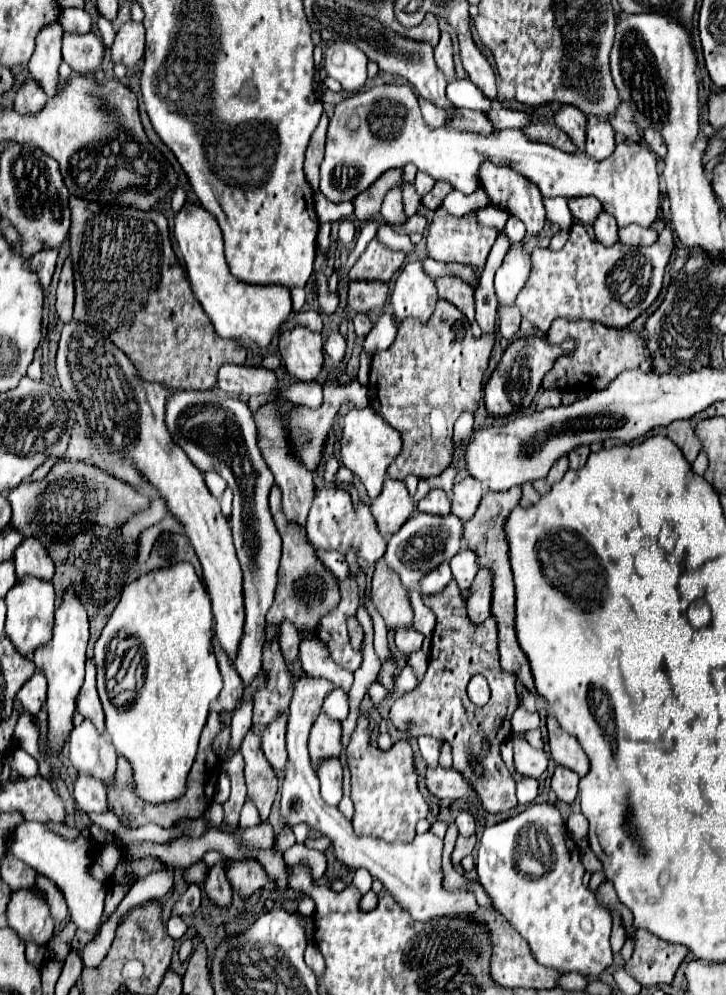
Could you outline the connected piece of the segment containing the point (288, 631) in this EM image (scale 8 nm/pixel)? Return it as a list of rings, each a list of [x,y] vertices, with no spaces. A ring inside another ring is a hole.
[[[283,621],[279,625],[279,629],[281,629],[281,637],[279,637],[281,653],[285,657],[285,663],[287,665],[293,665],[299,659],[299,643],[301,643],[299,637],[297,637],[297,629],[289,621]]]

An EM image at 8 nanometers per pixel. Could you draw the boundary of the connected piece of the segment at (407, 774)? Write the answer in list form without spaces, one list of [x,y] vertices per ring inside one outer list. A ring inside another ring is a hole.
[[[359,715],[357,729],[353,731],[351,743],[347,747],[347,761],[351,771],[351,799],[355,803],[355,815],[351,823],[357,835],[409,843],[415,837],[415,823],[425,819],[430,811],[417,789],[411,745],[407,741],[399,741],[389,751],[379,751],[369,743],[367,715]]]

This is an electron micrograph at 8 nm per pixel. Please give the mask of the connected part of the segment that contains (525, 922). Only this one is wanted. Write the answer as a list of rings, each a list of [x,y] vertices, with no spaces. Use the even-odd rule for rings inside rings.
[[[533,803],[527,811],[503,823],[487,827],[483,831],[481,845],[477,851],[475,871],[479,877],[477,881],[483,885],[493,907],[499,913],[503,913],[505,919],[521,933],[521,937],[529,943],[533,957],[541,965],[563,973],[577,971],[585,977],[597,977],[613,963],[613,953],[609,945],[611,915],[601,903],[597,903],[595,895],[583,885],[581,879],[585,869],[579,859],[577,845],[567,835],[565,821],[561,819],[557,807]]]

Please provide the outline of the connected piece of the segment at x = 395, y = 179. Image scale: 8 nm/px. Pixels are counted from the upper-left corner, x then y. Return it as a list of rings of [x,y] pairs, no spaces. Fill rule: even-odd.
[[[391,169],[385,175],[381,175],[381,179],[377,179],[377,183],[373,183],[369,189],[365,189],[361,195],[357,195],[357,199],[353,199],[355,217],[359,221],[367,221],[367,219],[375,217],[381,209],[385,193],[393,185],[399,185],[399,183],[401,183],[401,169]]]

